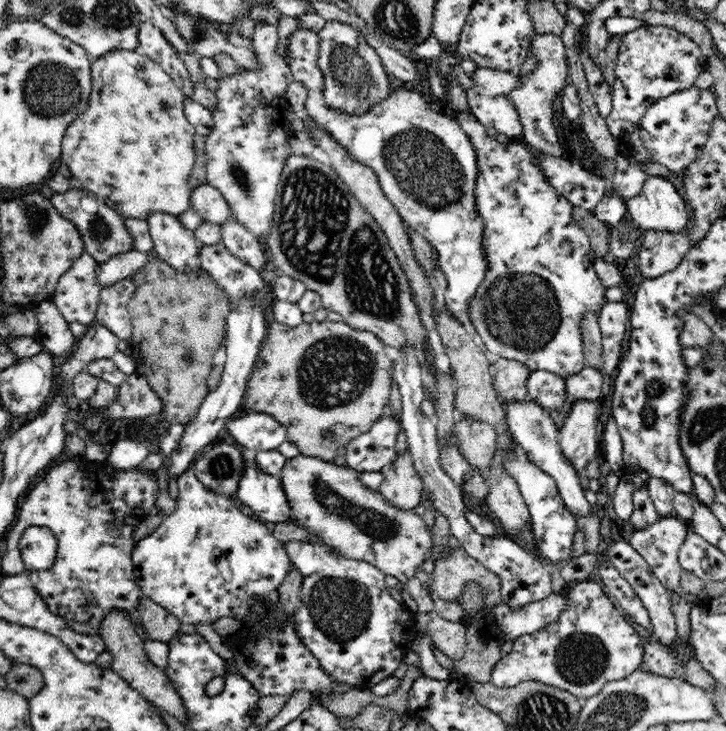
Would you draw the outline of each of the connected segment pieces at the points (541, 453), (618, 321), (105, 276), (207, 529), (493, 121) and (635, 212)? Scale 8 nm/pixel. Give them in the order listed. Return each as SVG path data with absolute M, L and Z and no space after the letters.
M527 399L520 403L509 403L506 407L505 420L507 421L510 432L514 436L515 442L526 451L530 462L534 463L540 471L544 471L550 478L556 481L560 498L564 503L567 511L574 518L586 517L592 514L594 506L586 500L585 489L580 485L578 479L580 474L576 473L572 461L562 453L562 448L558 441L560 433L556 431L555 424L552 423L549 416L544 413L546 408L539 406L538 402Z
M608 301L596 315L602 331L602 358L605 363L602 372L613 377L622 358L620 348L622 348L622 339L628 330L629 311L622 301Z
M136 249L128 250L124 254L116 254L114 258L108 258L104 264L98 266L100 288L107 287L114 281L130 277L133 272L142 268L148 259L148 253Z
M186 470L182 473L178 480L179 493L177 498L176 511L167 517L163 517L163 521L151 534L147 537L136 542L133 548L131 559L134 565L134 574L138 583L138 586L143 590L143 594L165 608L170 614L174 614L178 617L181 623L184 624L211 624L216 622L218 618L238 618L239 615L244 613L250 613L255 615L256 613L263 613L263 610L267 607L266 603L270 601L276 602L278 599L278 588L280 584L284 582L284 578L288 576L290 568L294 565L287 555L285 544L278 541L278 539L272 537L270 530L266 527L265 523L258 518L246 516L238 508L238 503L230 497L224 495L218 495L216 492L207 488L202 481L197 479L197 476L192 470Z
M478 65L478 68L474 71L472 80L476 82L476 86L466 90L467 103L469 104L469 110L479 120L479 123L485 127L495 128L498 133L502 132L502 134L506 134L510 138L522 136L522 124L520 124L516 107L507 97L507 94L511 90L522 84L519 71Z
M648 176L636 196L626 201L627 211L641 228L679 231L687 224L687 205L674 181Z

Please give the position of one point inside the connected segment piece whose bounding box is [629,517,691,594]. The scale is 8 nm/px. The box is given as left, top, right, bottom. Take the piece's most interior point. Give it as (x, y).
(659, 544)

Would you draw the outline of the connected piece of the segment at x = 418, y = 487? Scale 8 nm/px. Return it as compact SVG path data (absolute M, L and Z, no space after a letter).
M408 449L395 455L390 465L383 466L384 480L378 493L390 507L396 511L413 510L421 505L421 496L425 493L424 481L414 470L414 461Z

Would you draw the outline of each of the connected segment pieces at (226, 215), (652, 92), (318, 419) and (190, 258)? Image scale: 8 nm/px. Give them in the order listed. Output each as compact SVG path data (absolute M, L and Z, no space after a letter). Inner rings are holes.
M208 183L196 186L190 192L191 207L203 218L203 220L222 225L232 219L230 205L218 189Z
M648 25L622 36L615 66L612 110L605 116L605 122L616 141L617 154L622 155L622 158L636 165L638 169L643 169L644 165L653 162L640 139L639 122L644 112L656 100L690 88L706 67L707 60L700 45L674 28Z
M270 319L267 335L259 351L256 368L247 380L244 404L254 412L266 413L278 419L278 423L287 429L287 441L298 447L304 456L333 461L336 456L344 455L350 440L368 433L388 409L393 363L386 354L384 343L379 342L373 332L354 330L345 321L303 321L292 328ZM326 432L333 434L333 438L326 439Z
M152 212L146 216L146 222L154 243L152 250L158 257L177 269L202 269L197 258L202 243L178 217L166 212Z

